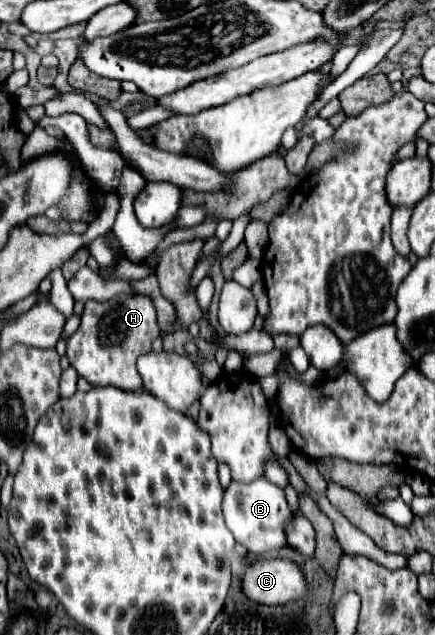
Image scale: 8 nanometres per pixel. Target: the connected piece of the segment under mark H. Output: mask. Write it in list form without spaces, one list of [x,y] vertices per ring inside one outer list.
[[[145,295],[115,297],[103,303],[87,301],[77,333],[67,339],[67,357],[75,371],[89,383],[135,391],[141,389],[141,377],[135,361],[139,355],[151,351],[151,343],[159,333],[157,311]]]

